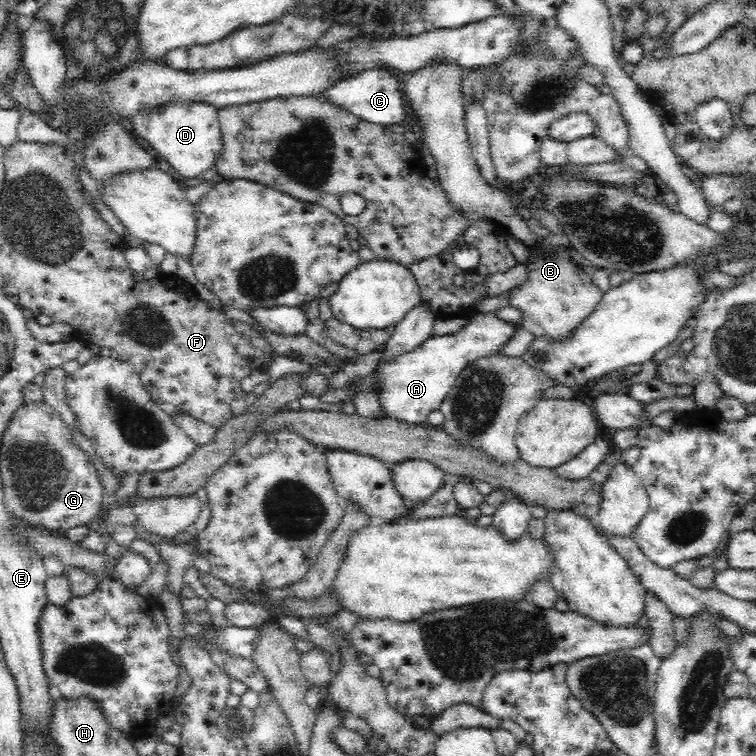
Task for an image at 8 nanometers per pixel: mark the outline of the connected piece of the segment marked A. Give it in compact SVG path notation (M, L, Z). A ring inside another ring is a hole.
M476 312L468 323L458 332L448 335L433 334L412 352L398 356L390 364L380 364L376 373L380 379L382 392L378 402L385 409L388 418L408 425L420 425L427 422L430 412L439 410L443 398L452 390L459 374L480 358L490 358L498 353L504 344L521 328L496 316L495 313Z

